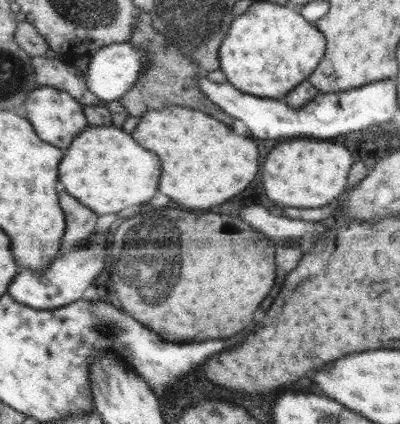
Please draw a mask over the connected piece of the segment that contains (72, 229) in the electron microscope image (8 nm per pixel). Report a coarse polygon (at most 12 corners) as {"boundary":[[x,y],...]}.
{"boundary":[[60,187],[66,229],[57,254],[79,250],[99,215]]}

